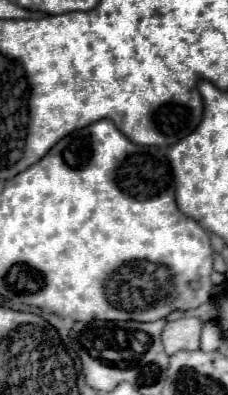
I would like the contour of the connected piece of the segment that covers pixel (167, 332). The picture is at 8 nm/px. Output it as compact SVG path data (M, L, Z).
M194 316L168 322L162 332L162 342L164 342L166 354L172 356L180 350L198 350L202 326L204 326L204 320L194 318Z

